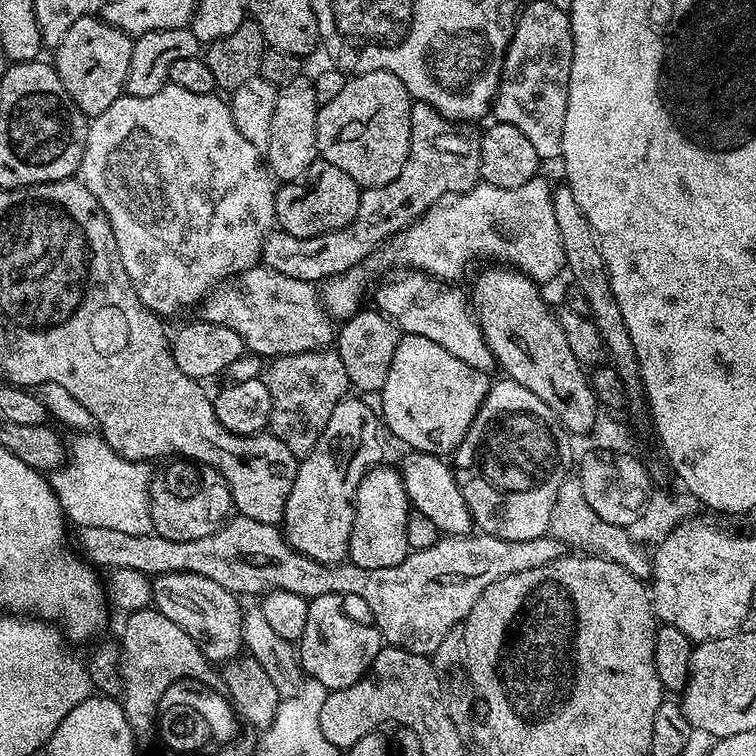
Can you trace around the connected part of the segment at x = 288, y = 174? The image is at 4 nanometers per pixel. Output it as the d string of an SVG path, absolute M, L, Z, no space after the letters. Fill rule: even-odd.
M302 74L294 78L294 82L286 82L279 85L274 102L274 118L270 118L270 142L266 149L266 164L270 169L271 175L277 181L287 182L306 174L306 170L318 159L316 151L316 123L320 113L321 104L314 94L312 80L307 75Z

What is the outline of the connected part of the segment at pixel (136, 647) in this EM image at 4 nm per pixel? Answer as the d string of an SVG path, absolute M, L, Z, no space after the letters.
M149 606L137 612L127 613L124 624L124 636L122 635L122 674L124 675L124 690L122 703L126 722L130 722L132 736L137 745L148 744L157 735L156 711L160 705L162 694L176 680L197 680L203 684L209 684L211 688L219 689L222 684L222 676L214 669L213 661L207 660L202 650L182 630L182 626L174 626L166 614L156 611Z

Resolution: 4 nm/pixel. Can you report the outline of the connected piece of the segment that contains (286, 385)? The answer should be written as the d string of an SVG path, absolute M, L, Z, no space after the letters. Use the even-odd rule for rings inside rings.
M335 350L303 352L289 356L277 356L267 365L262 379L270 390L270 422L268 428L298 458L308 455L322 438L334 406L349 395L350 385L346 378L346 366Z

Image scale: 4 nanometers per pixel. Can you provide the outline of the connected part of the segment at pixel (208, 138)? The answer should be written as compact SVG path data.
M167 83L158 94L150 94L146 98L119 96L114 106L102 110L102 114L91 117L86 134L86 150L80 163L79 175L85 186L98 198L102 210L106 210L106 218L110 218L110 226L114 230L114 238L118 242L118 254L122 254L122 266L126 266L126 274L130 274L130 282L134 290L138 290L138 298L144 305L161 318L176 316L187 308L201 303L217 284L223 284L240 273L257 267L261 263L264 251L264 239L277 227L274 214L277 185L262 159L261 149L246 142L242 130L234 122L232 105L227 99L219 100L219 95L190 94L190 90L182 90L182 86Z

